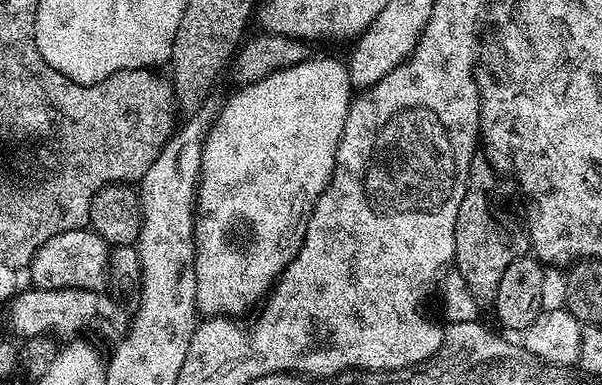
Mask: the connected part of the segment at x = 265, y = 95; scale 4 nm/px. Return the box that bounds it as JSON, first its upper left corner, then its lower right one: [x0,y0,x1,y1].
[195,56,353,316]

